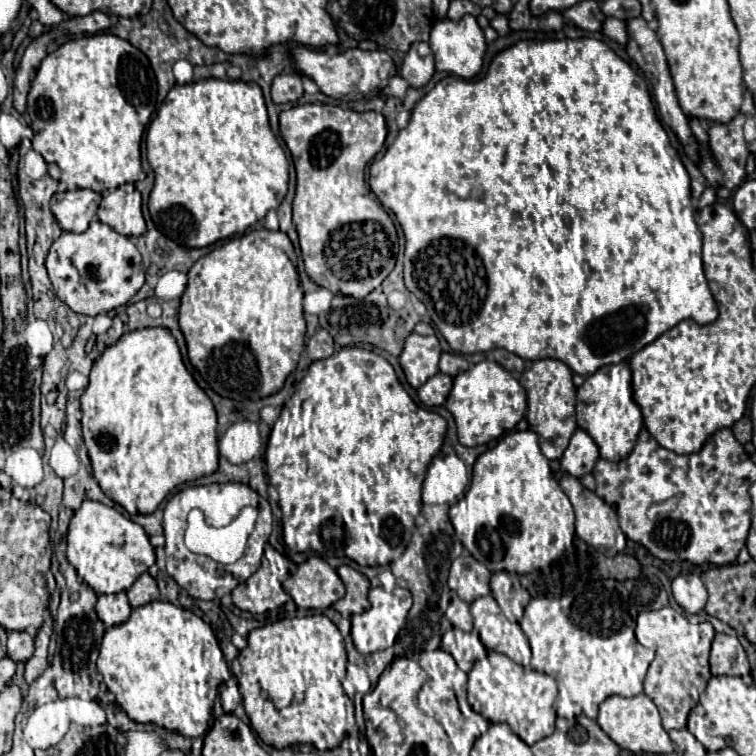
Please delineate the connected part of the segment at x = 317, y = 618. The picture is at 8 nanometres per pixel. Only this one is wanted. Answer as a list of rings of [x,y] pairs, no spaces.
[[[307,615],[301,619],[283,619],[261,629],[253,629],[247,637],[247,649],[239,653],[239,691],[243,707],[265,745],[285,749],[289,745],[313,745],[319,751],[335,749],[345,739],[348,727],[355,727],[354,703],[343,693],[347,654],[337,625],[325,615]]]

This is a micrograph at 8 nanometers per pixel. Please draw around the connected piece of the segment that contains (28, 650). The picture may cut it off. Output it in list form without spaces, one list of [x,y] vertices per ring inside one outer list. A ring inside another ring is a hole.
[[[27,631],[9,633],[7,657],[15,663],[27,663],[33,657],[33,635]]]

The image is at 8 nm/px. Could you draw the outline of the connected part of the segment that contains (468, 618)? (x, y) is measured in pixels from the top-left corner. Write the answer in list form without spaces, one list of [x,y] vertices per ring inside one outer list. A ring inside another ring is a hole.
[[[453,599],[451,601],[451,607],[449,607],[449,613],[447,613],[449,621],[463,629],[463,631],[471,631],[473,627],[473,618],[470,613],[469,604],[461,601],[461,599]]]

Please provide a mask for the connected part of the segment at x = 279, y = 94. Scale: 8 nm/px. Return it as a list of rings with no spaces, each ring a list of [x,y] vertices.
[[[277,75],[271,85],[273,103],[295,103],[303,95],[301,79],[295,75]]]

